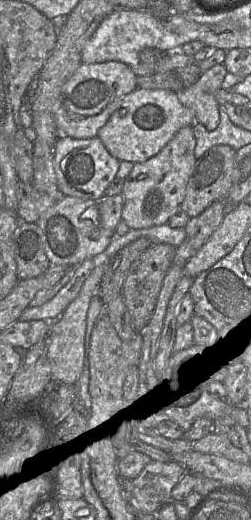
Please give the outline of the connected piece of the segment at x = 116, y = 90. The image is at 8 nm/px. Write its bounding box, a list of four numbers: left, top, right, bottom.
[54,62,137,139]

